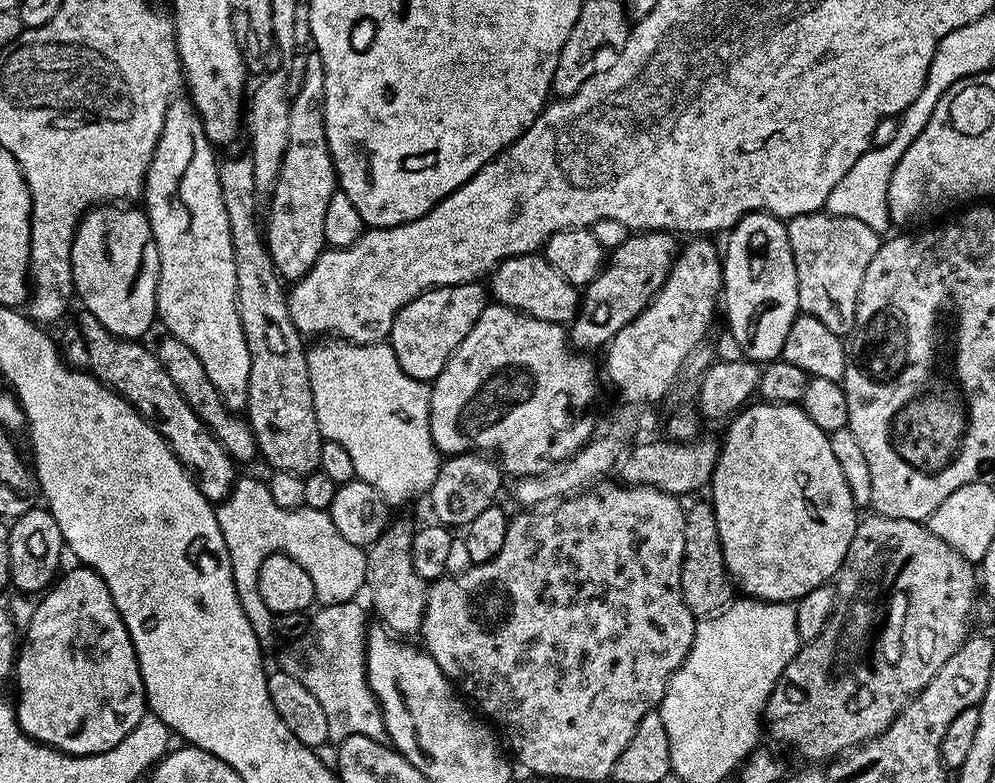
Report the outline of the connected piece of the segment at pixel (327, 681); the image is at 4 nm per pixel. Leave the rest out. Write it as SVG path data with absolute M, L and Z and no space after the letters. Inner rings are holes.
M359 599L344 601L336 605L323 605L320 613L311 617L308 645L304 648L304 657L299 660L292 656L285 664L283 671L297 676L318 698L322 711L326 713L326 730L328 739L339 742L351 736L374 738L374 742L388 740L388 731L380 704L376 695L368 685L368 671L364 657L364 641L366 639L366 623L364 624L364 608Z

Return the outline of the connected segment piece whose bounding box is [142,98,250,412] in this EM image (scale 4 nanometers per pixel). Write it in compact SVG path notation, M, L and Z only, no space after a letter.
M174 98L166 110L166 122L162 122L162 134L152 155L142 193L143 207L152 227L160 263L156 314L159 323L168 327L167 335L181 339L198 355L210 382L214 383L214 388L228 408L240 412L248 405L250 352L242 334L242 322L238 318L234 246L230 242L230 221L226 219L226 202L222 202L222 186L218 182L220 165L217 149L204 133L191 99L180 99Z

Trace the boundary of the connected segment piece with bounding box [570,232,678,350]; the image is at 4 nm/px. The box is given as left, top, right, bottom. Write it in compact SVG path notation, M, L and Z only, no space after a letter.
M671 232L629 234L625 242L611 249L600 273L583 289L580 311L570 325L570 343L577 350L603 349L642 310L652 303L657 290L666 282L678 251L677 237Z

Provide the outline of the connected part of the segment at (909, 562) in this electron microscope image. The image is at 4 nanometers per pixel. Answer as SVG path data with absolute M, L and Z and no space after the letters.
M879 514L871 515L865 520L863 517L857 523L856 533L850 542L850 550L846 550L846 558L836 571L832 613L826 626L822 626L822 634L818 634L818 638L801 643L795 658L788 663L786 670L778 678L768 699L768 705L764 707L767 735L769 732L774 739L789 744L804 759L804 762L831 762L866 741L881 736L896 721L898 713L928 685L930 678L934 678L934 674L938 674L938 670L942 670L945 662L964 645L964 641L969 635L968 615L972 612L972 603L976 600L976 592L978 596L978 572L973 561L962 558L962 554L958 554L958 550L954 550L949 544L942 542L942 538L935 536L919 520L903 520Z

